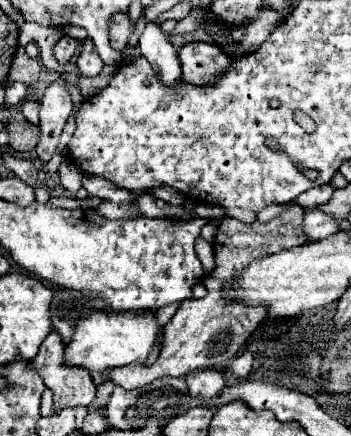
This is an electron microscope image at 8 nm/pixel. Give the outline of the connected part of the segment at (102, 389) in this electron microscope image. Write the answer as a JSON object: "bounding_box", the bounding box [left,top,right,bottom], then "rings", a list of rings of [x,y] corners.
{"bounding_box":[88,381,114,412],"rings":[[[105,381],[103,384],[97,387],[97,393],[94,401],[88,405],[88,412],[95,412],[100,407],[104,406],[112,391],[114,390],[114,383],[111,381]]]}

